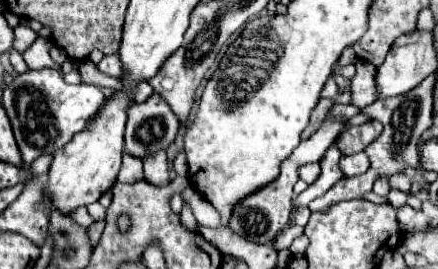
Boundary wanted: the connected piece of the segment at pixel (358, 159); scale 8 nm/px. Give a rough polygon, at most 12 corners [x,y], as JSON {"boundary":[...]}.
{"boundary":[[342,156],[342,174],[358,176],[370,168],[368,156]]}

